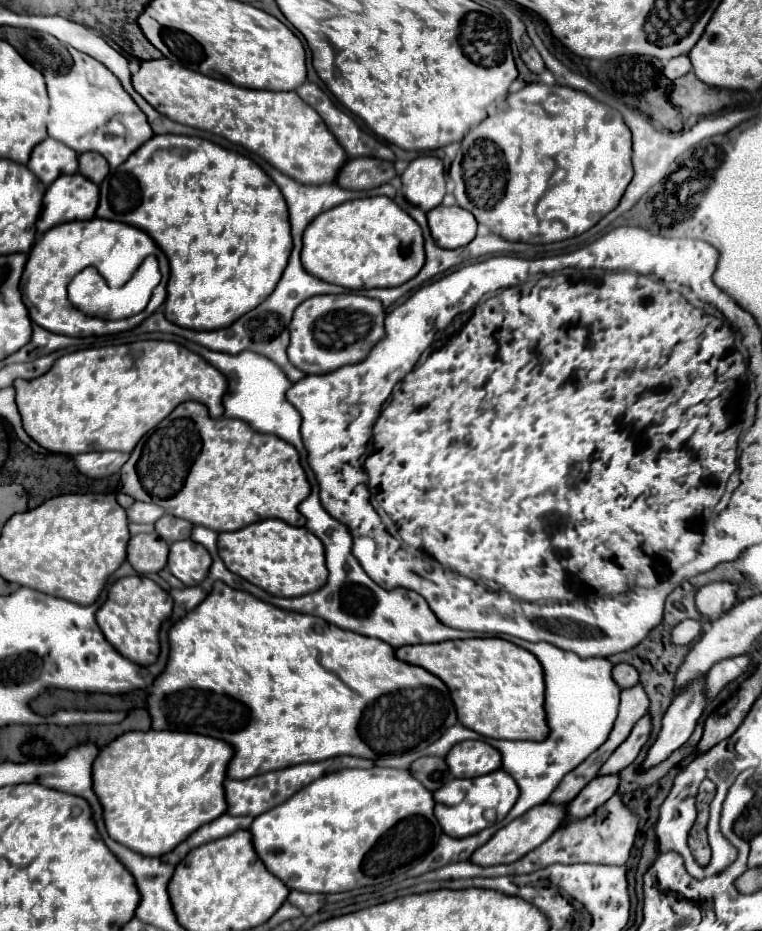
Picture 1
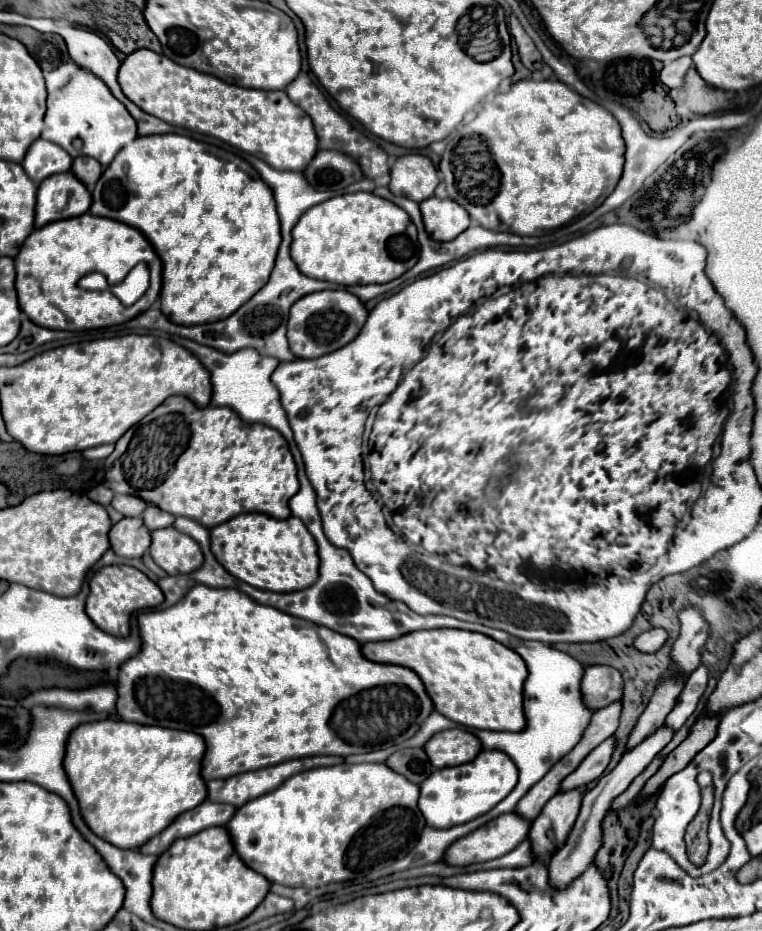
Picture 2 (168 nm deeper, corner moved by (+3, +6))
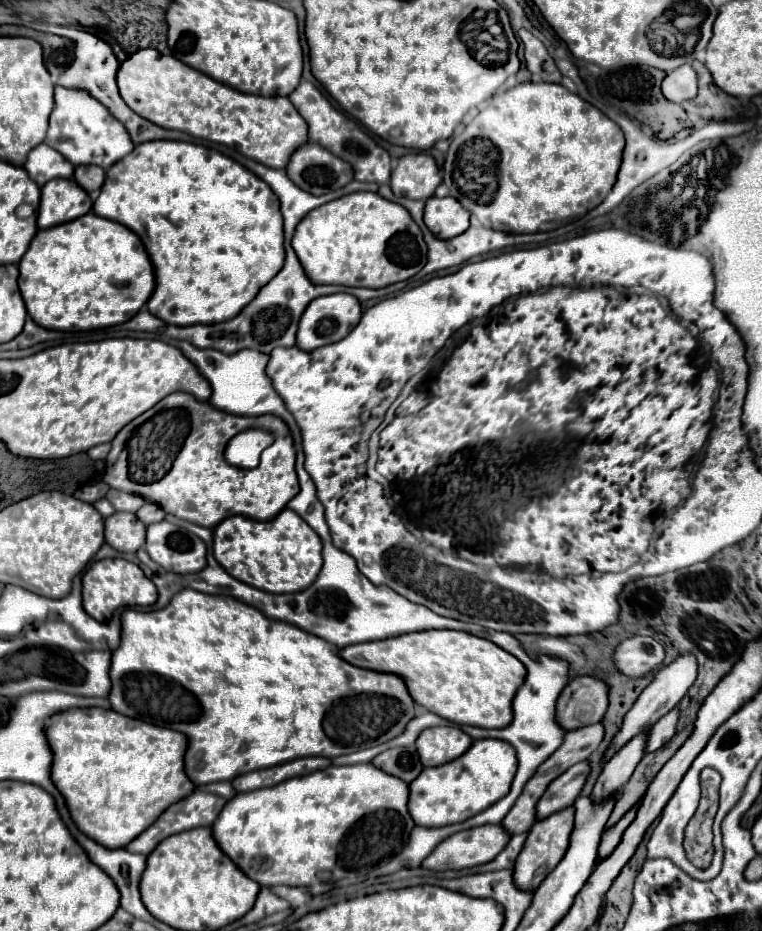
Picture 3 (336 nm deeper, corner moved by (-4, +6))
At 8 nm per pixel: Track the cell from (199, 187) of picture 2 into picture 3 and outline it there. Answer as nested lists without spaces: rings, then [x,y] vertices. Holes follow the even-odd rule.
[[[147,141],[137,145],[127,157],[123,157],[121,161],[117,161],[105,177],[105,185],[101,187],[103,191],[99,193],[97,201],[93,203],[93,211],[99,217],[117,221],[121,225],[127,225],[133,233],[137,233],[155,265],[155,279],[157,279],[157,287],[147,303],[149,311],[163,319],[169,325],[193,325],[193,323],[221,323],[227,319],[233,319],[235,315],[241,313],[241,309],[245,305],[249,305],[255,295],[259,293],[259,289],[263,285],[267,285],[283,267],[285,261],[285,249],[283,249],[283,215],[279,209],[279,199],[275,197],[275,193],[271,193],[271,187],[259,179],[255,173],[251,173],[249,169],[245,169],[243,165],[239,165],[237,161],[225,157],[223,153],[203,147],[203,145],[195,145],[195,143],[185,143],[185,141]]]

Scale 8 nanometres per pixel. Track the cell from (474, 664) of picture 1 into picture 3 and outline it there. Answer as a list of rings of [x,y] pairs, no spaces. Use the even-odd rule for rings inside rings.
[[[417,631],[339,651],[351,665],[403,677],[415,703],[457,725],[503,729],[513,719],[513,697],[525,681],[525,665],[489,639],[465,631]]]

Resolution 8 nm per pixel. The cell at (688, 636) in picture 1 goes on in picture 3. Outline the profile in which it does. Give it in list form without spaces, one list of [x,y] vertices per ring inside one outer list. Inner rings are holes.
[[[637,635],[625,639],[615,651],[615,663],[619,671],[631,677],[641,677],[643,673],[655,671],[663,659],[665,659],[665,651],[661,643],[651,637]]]

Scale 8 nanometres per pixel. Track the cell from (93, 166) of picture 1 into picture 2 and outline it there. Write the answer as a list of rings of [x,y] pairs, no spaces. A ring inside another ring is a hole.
[[[76,157],[76,159],[72,161],[72,173],[74,173],[80,181],[84,181],[84,185],[92,191],[94,185],[96,185],[96,181],[98,181],[100,175],[102,175],[102,167],[100,167],[100,163],[94,161],[92,157]]]

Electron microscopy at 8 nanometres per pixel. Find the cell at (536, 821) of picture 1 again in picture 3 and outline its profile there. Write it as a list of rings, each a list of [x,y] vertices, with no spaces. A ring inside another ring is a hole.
[[[481,825],[463,833],[455,833],[439,843],[435,853],[423,861],[423,867],[433,871],[469,869],[479,863],[489,863],[505,849],[511,833],[503,825]]]

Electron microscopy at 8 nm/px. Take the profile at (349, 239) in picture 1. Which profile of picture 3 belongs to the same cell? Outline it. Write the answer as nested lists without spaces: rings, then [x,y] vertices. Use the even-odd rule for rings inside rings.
[[[369,191],[339,197],[307,213],[291,245],[313,283],[345,287],[381,289],[413,277],[427,261],[423,233],[407,209]]]

